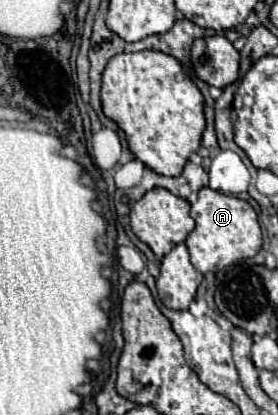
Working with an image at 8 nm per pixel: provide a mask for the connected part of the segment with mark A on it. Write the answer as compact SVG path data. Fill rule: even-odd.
M200 188L200 192L192 196L190 216L194 218L196 228L186 238L186 246L192 256L192 266L202 274L218 272L230 264L236 264L238 260L252 258L262 248L262 230L258 216L246 200L226 196L212 188Z

